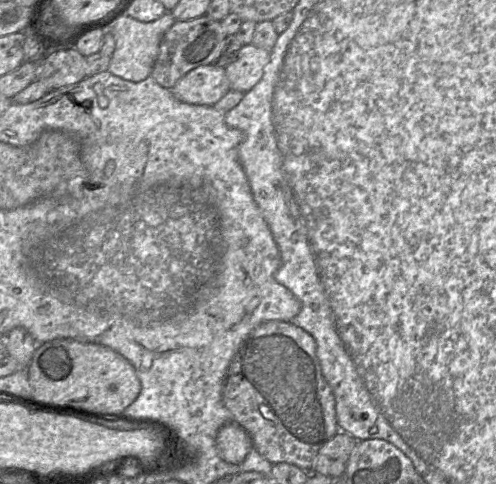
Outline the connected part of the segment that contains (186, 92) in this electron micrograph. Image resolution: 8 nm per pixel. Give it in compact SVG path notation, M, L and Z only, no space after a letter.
M208 64L189 71L170 90L181 102L213 106L230 90L230 85L225 67Z

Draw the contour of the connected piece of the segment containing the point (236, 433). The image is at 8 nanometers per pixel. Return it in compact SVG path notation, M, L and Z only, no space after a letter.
M227 423L217 433L216 446L224 461L240 464L253 448L253 442L247 431L238 423Z

